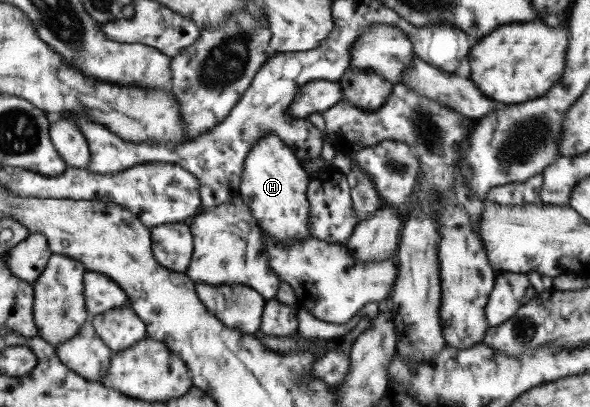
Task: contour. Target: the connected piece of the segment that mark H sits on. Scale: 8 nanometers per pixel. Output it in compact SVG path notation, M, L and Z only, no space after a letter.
M273 133L255 141L243 161L243 171L239 182L237 197L249 208L257 225L274 239L274 242L288 244L308 238L308 210L306 189L309 175L304 171L289 147Z

